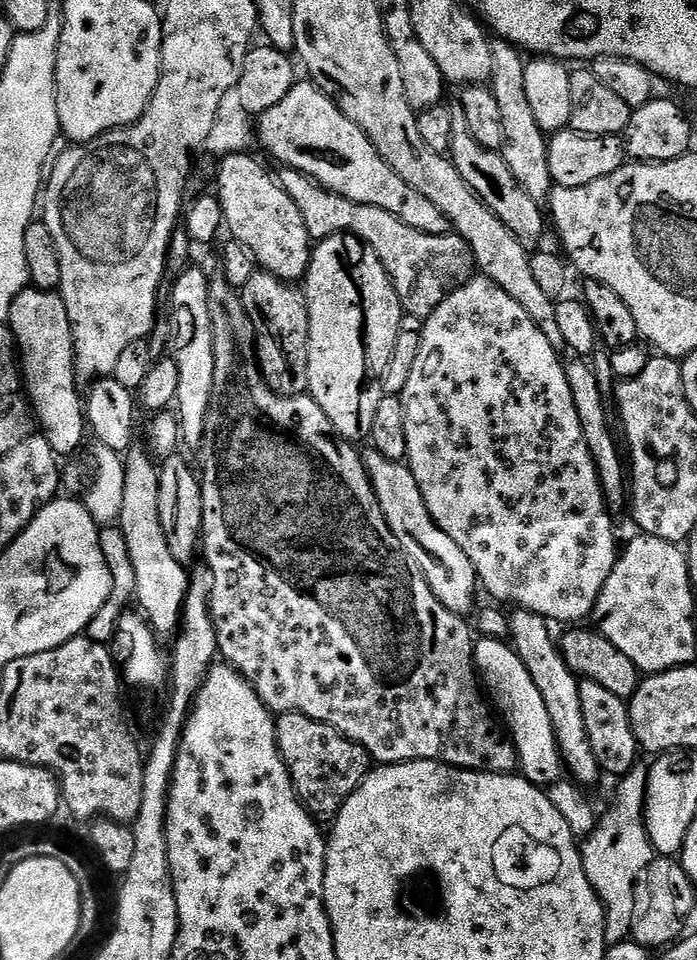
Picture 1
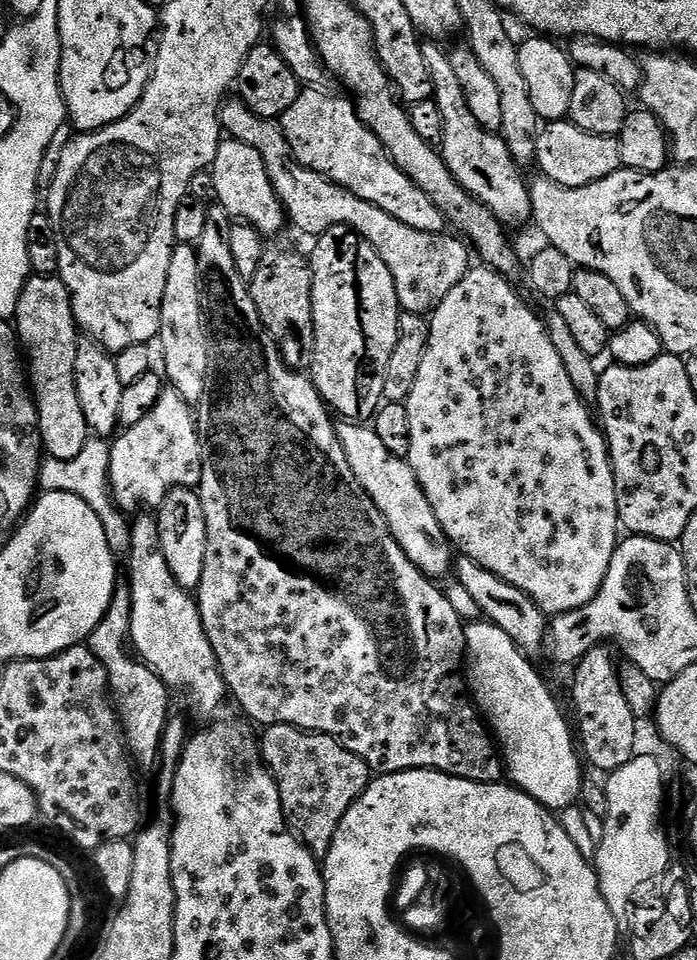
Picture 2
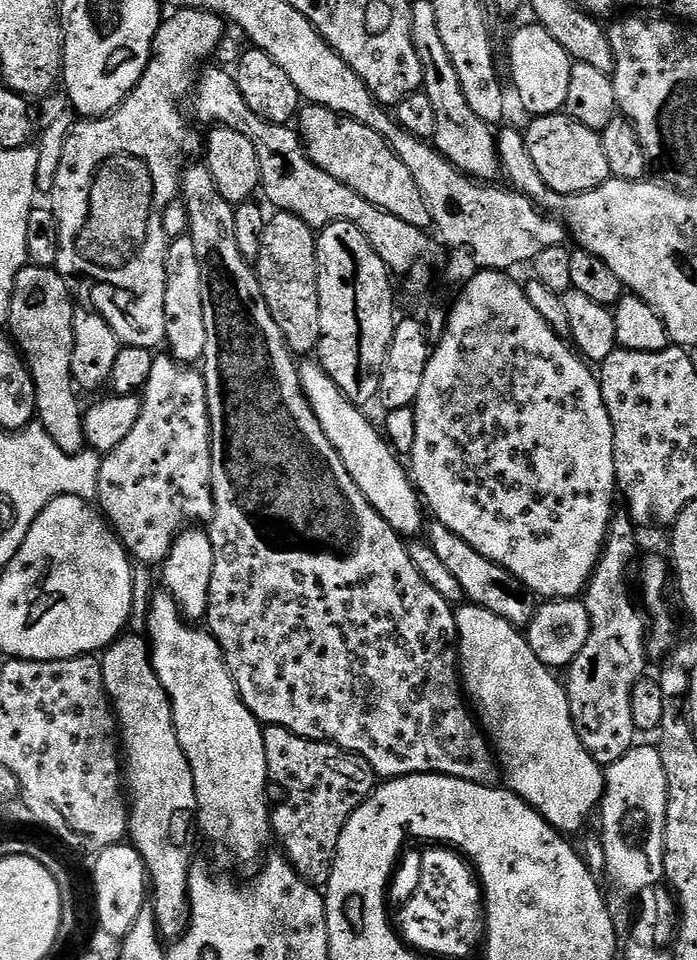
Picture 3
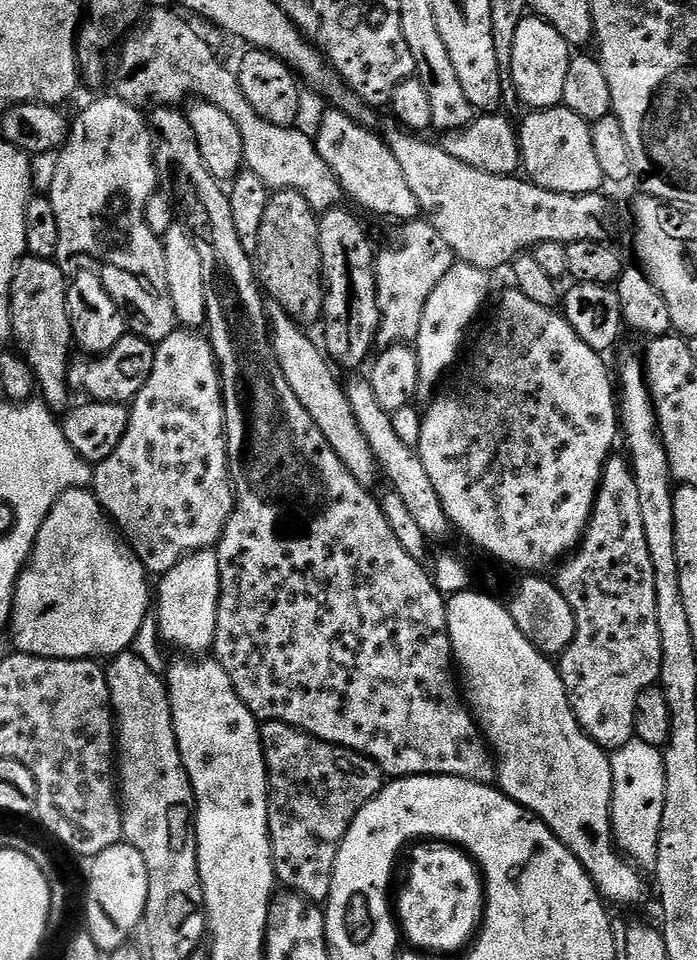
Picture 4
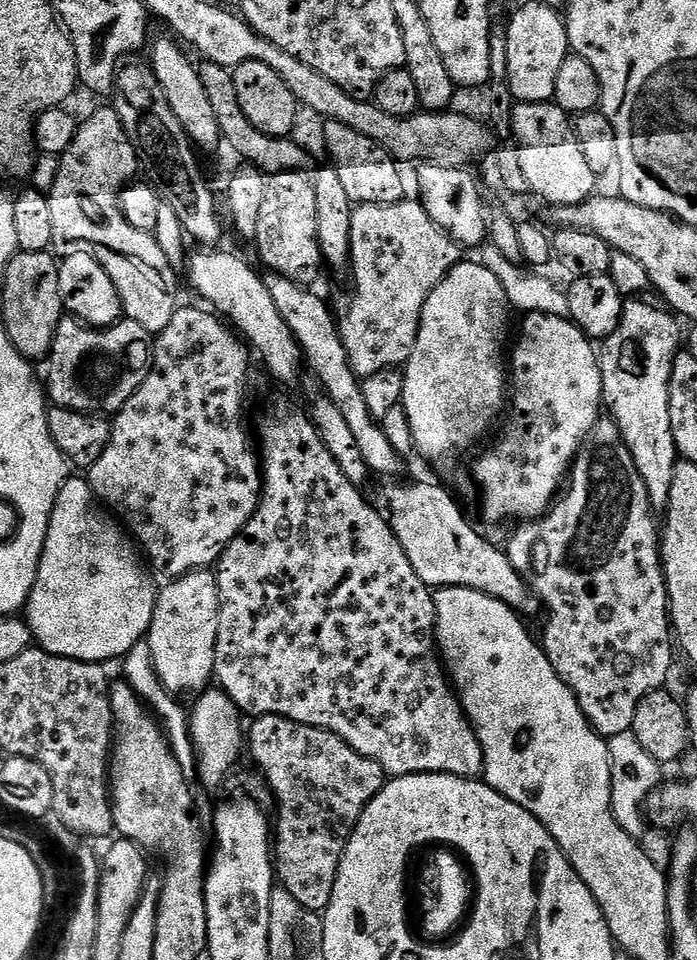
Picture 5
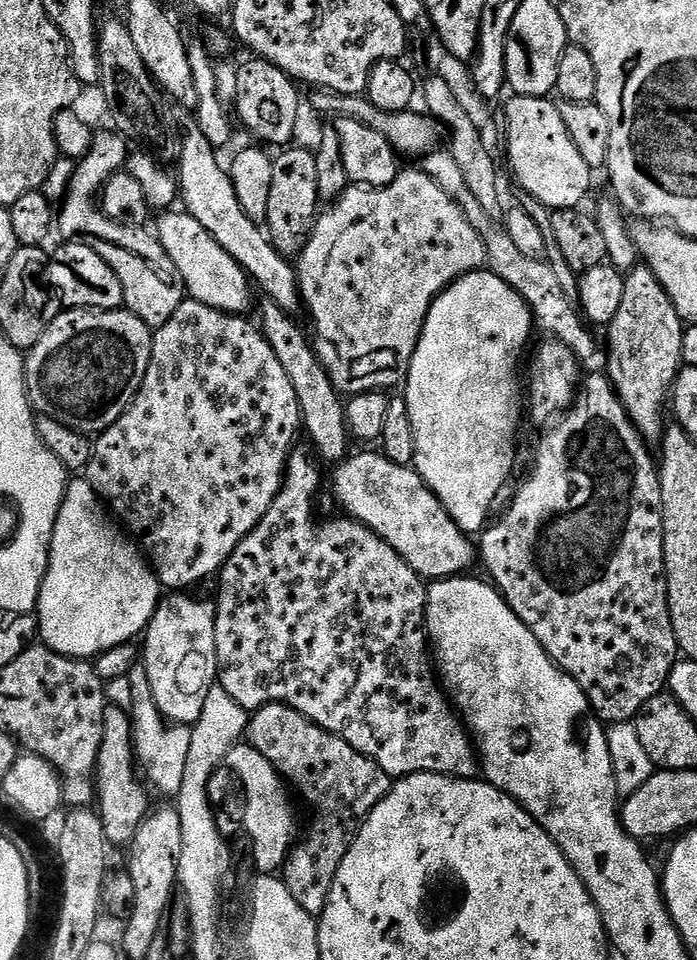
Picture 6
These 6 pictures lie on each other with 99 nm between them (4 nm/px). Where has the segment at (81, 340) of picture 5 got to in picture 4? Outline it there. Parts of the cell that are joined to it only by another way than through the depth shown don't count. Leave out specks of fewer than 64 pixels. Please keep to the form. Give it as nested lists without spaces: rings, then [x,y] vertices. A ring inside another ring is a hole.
[[[126,334],[104,356],[80,358],[69,367],[68,383],[73,389],[85,392],[89,401],[114,402],[127,405],[136,399],[138,390],[146,386],[146,378],[150,378],[150,370],[154,370],[154,354],[156,349],[153,341],[143,340],[135,334]],[[77,363],[77,364],[76,364]]]

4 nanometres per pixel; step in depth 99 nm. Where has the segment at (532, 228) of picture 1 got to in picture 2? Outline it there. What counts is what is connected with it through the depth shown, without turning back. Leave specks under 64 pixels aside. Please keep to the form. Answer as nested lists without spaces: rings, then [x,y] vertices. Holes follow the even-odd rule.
[[[431,38],[422,43],[422,58],[426,58],[426,70],[434,82],[434,99],[442,114],[444,137],[438,146],[450,174],[467,192],[487,206],[500,219],[501,224],[524,224],[532,220],[532,189],[529,181],[524,181],[521,165],[510,154],[504,137],[486,130],[474,118],[470,105],[466,103],[466,90],[450,66],[450,55],[444,52],[445,45]]]

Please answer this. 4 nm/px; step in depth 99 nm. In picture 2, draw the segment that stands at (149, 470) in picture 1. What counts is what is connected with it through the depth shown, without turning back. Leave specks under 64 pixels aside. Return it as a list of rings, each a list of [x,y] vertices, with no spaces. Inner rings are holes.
[[[152,514],[137,515],[131,526],[132,553],[126,558],[126,578],[132,585],[131,647],[143,663],[160,675],[169,689],[181,688],[188,692],[188,700],[198,715],[215,717],[224,696],[226,700],[226,689],[224,676],[202,626],[197,597],[183,588],[174,574],[170,574],[166,554],[162,554],[157,517]]]

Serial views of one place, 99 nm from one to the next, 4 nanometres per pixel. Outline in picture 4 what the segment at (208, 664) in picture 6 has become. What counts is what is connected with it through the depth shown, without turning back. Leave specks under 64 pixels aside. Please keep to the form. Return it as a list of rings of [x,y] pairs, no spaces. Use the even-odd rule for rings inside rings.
[[[215,551],[189,552],[168,572],[159,577],[160,585],[154,588],[154,613],[160,629],[160,639],[165,645],[173,644],[180,654],[204,654],[216,643],[218,626],[218,598],[220,597],[220,575]]]

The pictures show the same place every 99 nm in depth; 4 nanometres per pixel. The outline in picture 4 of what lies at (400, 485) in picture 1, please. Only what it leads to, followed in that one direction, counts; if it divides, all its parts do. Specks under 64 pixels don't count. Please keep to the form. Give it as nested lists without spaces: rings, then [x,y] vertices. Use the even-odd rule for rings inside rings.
[[[269,307],[267,314],[272,352],[276,356],[282,374],[286,374],[286,382],[290,382],[290,390],[294,390],[298,402],[302,402],[302,406],[306,406],[306,414],[310,414],[310,418],[314,418],[318,430],[322,430],[326,442],[330,442],[330,446],[334,450],[334,454],[338,454],[342,466],[346,466],[346,470],[350,470],[350,474],[354,474],[357,482],[365,486],[372,486],[376,476],[378,480],[378,465],[374,458],[374,450],[370,450],[366,438],[362,438],[362,432],[358,430],[358,422],[348,405],[348,393],[345,387],[336,381],[329,357],[322,351],[321,345],[317,341],[316,345],[304,333],[307,331],[285,314],[281,308]]]

